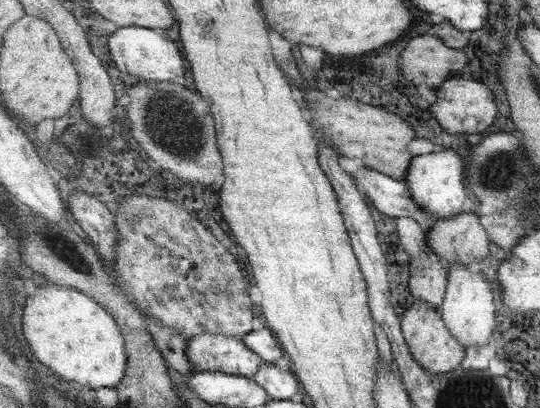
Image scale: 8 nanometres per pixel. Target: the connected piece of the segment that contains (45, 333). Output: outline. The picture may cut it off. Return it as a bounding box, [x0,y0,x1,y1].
[21,284,128,389]

